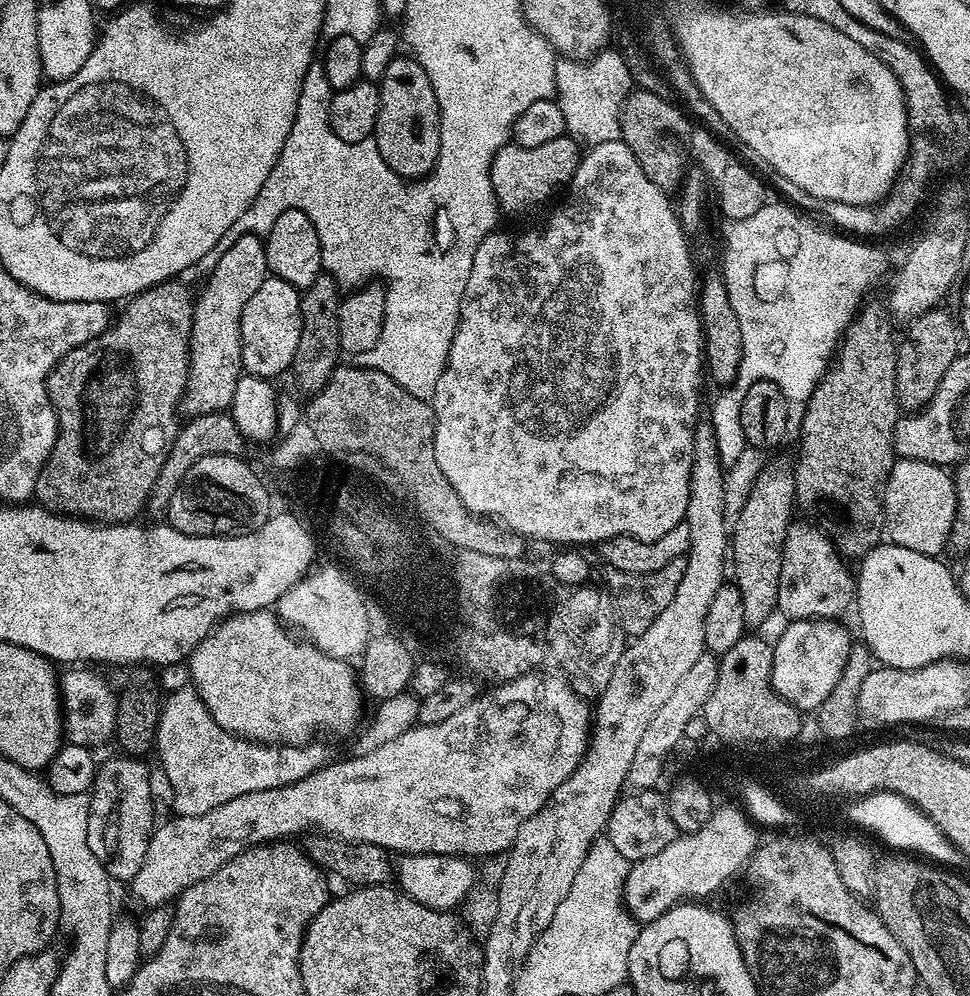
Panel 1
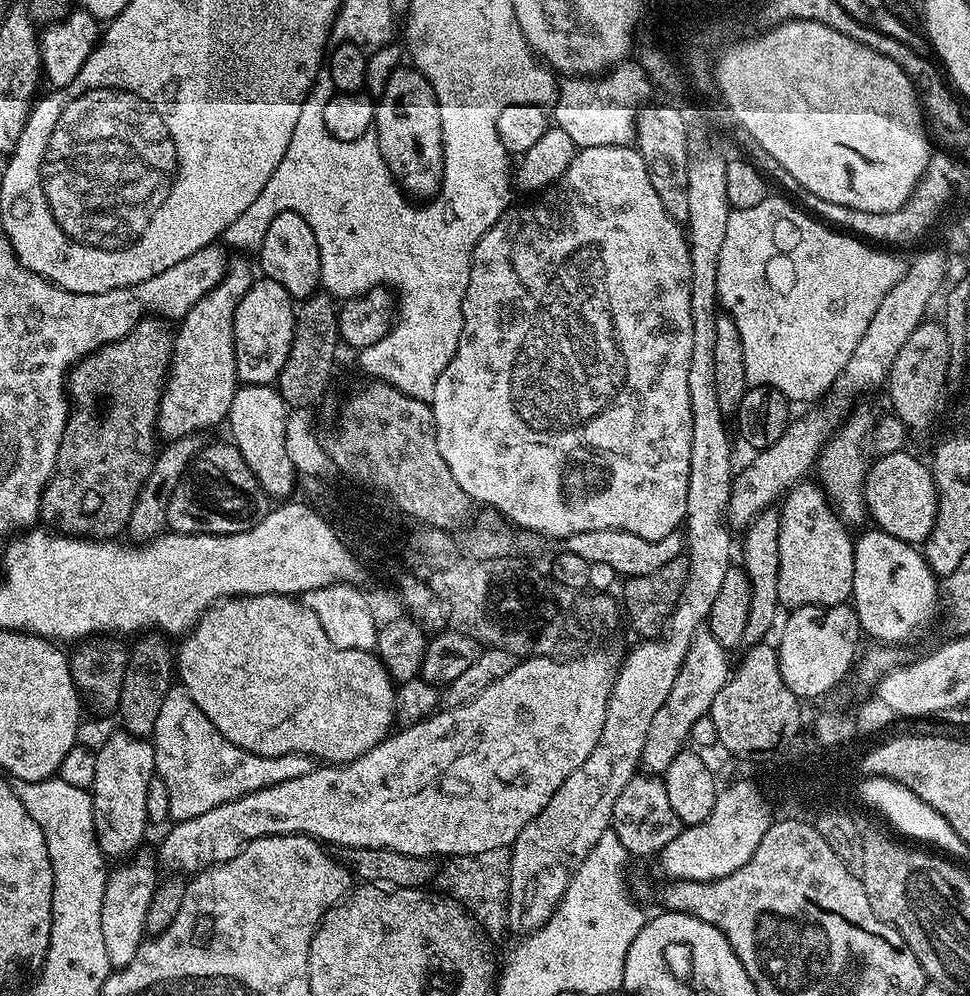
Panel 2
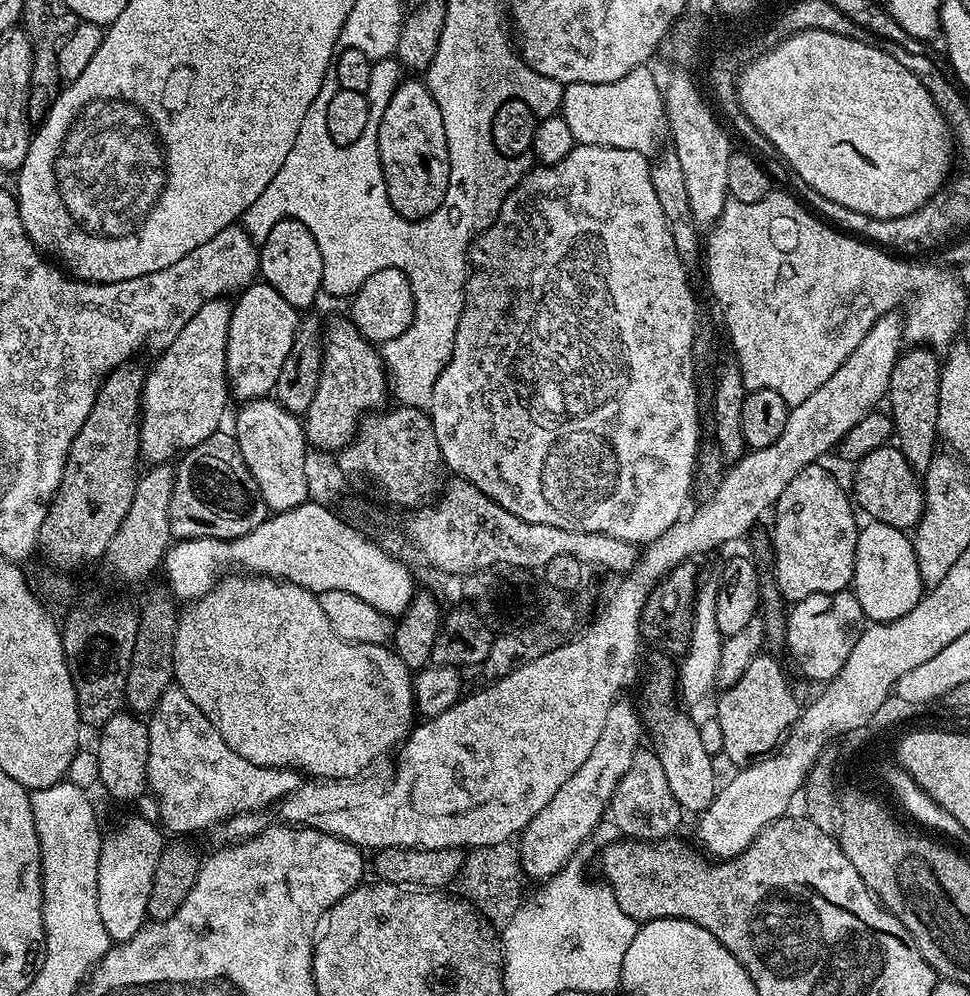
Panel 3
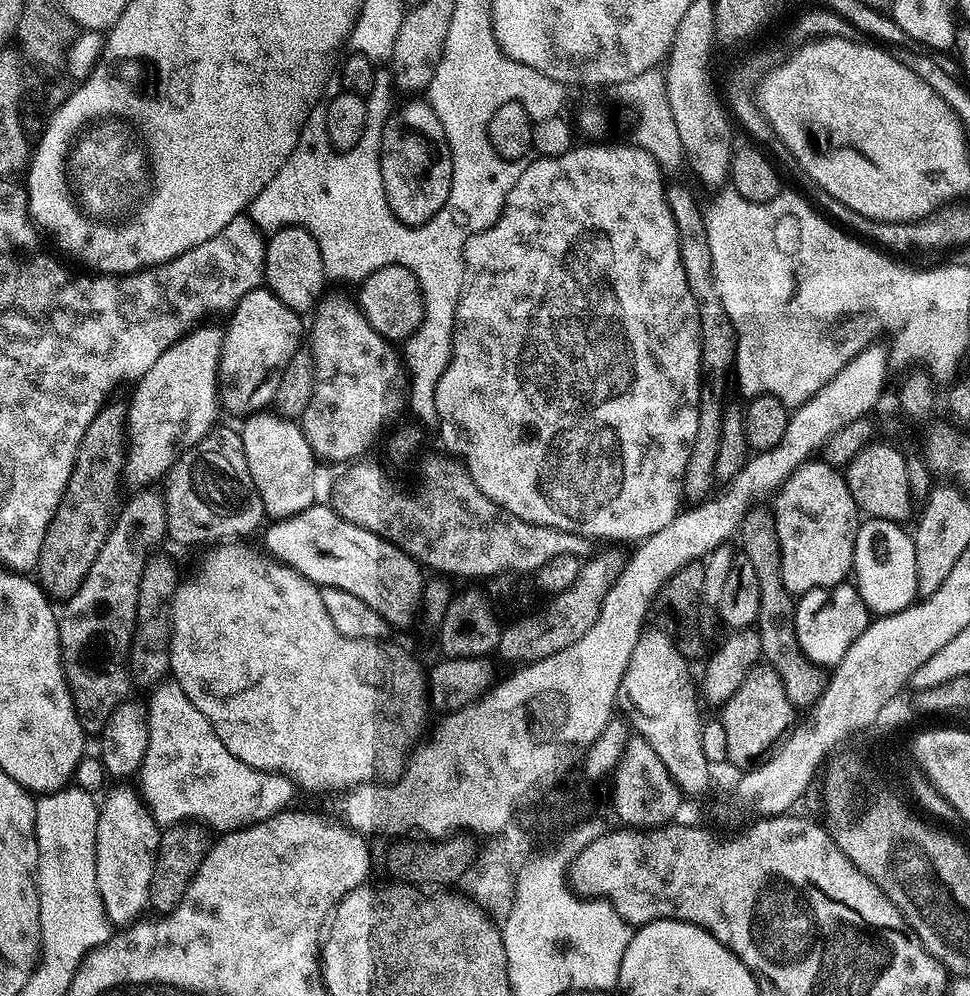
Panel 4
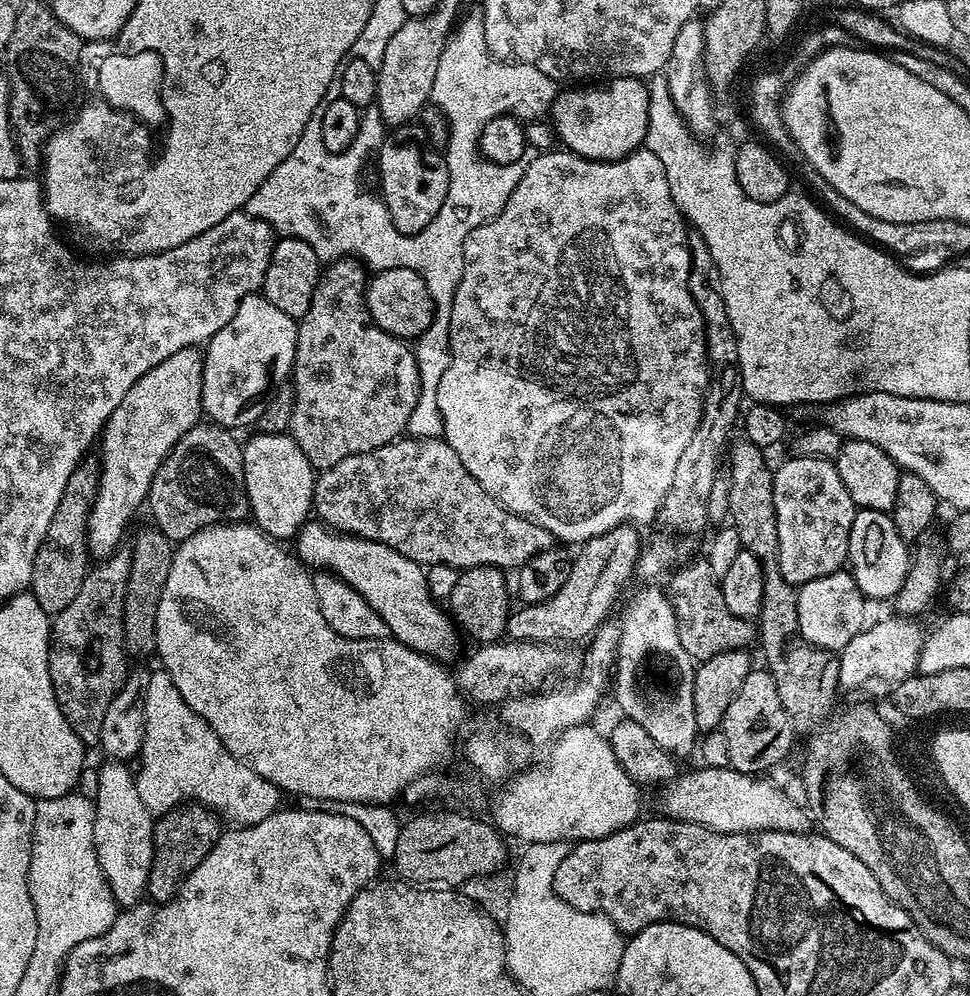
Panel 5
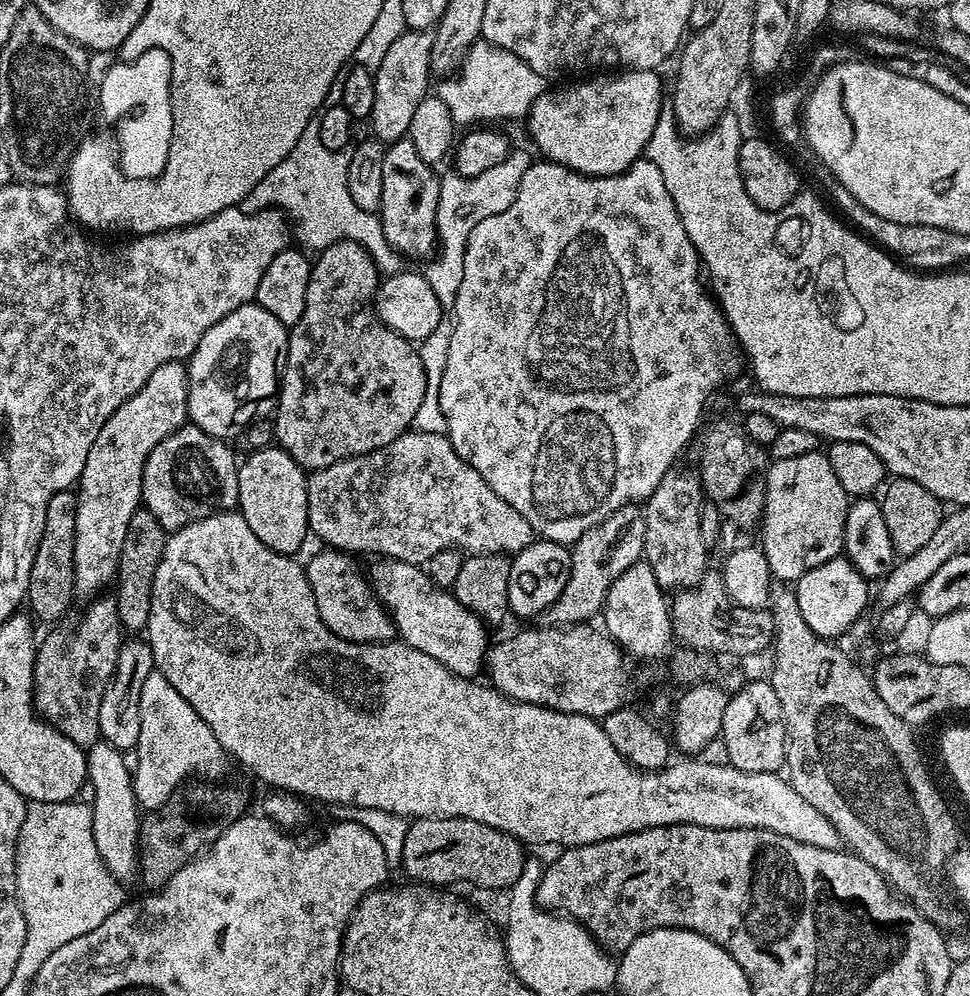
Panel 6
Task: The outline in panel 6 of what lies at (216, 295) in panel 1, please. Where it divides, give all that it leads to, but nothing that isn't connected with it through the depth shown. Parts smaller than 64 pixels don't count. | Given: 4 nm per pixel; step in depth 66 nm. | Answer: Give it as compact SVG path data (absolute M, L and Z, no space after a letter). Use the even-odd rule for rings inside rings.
M171 360L150 378L146 386L122 402L98 430L94 446L86 454L86 466L78 481L74 518L74 586L77 597L95 597L116 579L119 554L130 518L142 501L142 470L146 458L162 438L174 434L188 420L188 370L179 360Z

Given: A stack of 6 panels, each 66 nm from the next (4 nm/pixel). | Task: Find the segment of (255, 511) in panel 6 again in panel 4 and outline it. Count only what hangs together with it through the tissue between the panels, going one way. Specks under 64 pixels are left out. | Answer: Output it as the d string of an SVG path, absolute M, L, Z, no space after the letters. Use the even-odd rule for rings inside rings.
M253 414L243 421L244 428L239 429L242 446L246 454L246 466L250 470L252 487L258 490L258 498L262 500L265 517L273 521L285 520L302 510L309 508L317 499L316 496L316 467L318 461L306 442L304 431L299 423L283 420L275 414Z

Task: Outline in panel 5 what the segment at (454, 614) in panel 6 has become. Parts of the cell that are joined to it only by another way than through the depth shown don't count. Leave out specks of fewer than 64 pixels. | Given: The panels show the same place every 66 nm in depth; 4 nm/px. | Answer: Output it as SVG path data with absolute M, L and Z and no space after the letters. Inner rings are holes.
M319 522L305 524L295 537L295 544L295 555L309 569L333 572L355 592L362 594L378 618L386 622L391 639L437 662L455 661L461 655L462 636L458 625L430 594L424 568L418 562L406 558L406 554L398 554L398 550L382 542L363 540L346 532L333 532L328 525Z

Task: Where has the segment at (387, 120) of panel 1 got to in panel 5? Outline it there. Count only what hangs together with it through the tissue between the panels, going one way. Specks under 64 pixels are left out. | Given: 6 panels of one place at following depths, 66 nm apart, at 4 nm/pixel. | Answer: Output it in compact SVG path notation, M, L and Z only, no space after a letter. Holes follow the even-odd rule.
M411 122L393 127L385 135L378 149L381 188L379 191L394 226L407 236L426 230L426 226L434 222L438 210L442 210L442 202L446 202L448 193L447 159L441 153L439 156L438 153L431 152L423 144L424 132L418 124Z

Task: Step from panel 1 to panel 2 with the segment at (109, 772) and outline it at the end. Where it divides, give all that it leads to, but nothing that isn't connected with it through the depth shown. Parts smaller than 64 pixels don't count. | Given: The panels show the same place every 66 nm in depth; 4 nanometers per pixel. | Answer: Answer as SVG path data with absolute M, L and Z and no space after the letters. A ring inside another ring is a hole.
M123 730L110 733L94 755L94 782L90 791L96 841L109 861L120 862L143 845L140 843L148 828L148 787L152 780L154 784L156 755L151 739L132 736Z

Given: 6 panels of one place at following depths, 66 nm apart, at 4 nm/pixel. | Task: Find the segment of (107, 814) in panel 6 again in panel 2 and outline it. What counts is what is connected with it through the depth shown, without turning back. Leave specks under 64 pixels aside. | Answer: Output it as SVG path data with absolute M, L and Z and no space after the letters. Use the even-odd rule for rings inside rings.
M137 851L131 859L108 873L106 894L102 896L102 942L106 945L106 958L110 958L113 969L125 968L146 939L146 909L150 907L150 898L158 883L158 860L153 853L151 856L144 851Z

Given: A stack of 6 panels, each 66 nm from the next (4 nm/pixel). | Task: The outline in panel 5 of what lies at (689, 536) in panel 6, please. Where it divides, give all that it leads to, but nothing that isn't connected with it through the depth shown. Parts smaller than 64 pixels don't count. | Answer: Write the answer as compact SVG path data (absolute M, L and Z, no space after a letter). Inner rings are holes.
M692 230L688 232L688 250L690 252L690 278L688 289L690 298L698 306L704 323L704 345L708 355L710 379L708 389L704 391L702 414L698 422L698 430L694 430L694 438L690 438L686 450L678 457L674 470L674 479L670 482L670 490L666 490L666 498L660 507L659 523L673 528L676 532L685 532L692 536L703 525L709 523L707 518L707 495L713 489L713 483L720 467L720 454L724 443L728 440L728 431L737 427L742 416L742 389L740 387L740 369L738 365L738 338L734 334L734 326L730 326L730 314L726 314L726 302L720 289L720 275L714 266L714 254L710 254L710 246L702 238L702 234Z

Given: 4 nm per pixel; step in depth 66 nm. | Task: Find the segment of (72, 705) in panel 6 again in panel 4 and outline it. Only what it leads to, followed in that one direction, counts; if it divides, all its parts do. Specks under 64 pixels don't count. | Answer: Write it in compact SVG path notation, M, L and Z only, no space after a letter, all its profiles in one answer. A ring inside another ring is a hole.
M156 490L133 491L132 497L121 508L119 505L111 521L108 536L98 550L98 558L94 558L94 566L90 566L86 578L82 578L82 586L78 586L78 590L70 599L63 601L58 612L60 665L64 668L64 678L68 683L69 693L72 695L78 722L84 733L92 738L99 737L110 714L114 714L117 706L130 696L128 692L128 684L130 685L128 651L135 628L139 580L142 578L143 567L148 560L150 550L156 548L154 546L160 539L162 541L165 539L168 530L163 497L159 491L152 491Z

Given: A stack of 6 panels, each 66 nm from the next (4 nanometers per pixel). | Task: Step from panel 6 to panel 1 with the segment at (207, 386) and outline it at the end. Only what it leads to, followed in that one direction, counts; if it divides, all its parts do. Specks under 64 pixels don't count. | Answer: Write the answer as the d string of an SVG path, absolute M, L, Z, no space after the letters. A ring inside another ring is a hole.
M269 275L258 286L254 294L250 294L250 302L246 302L246 310L242 310L242 366L249 376L261 376L263 380L272 380L287 373L292 366L292 359L298 350L298 338L302 334L302 314L300 313L301 289L282 278Z

